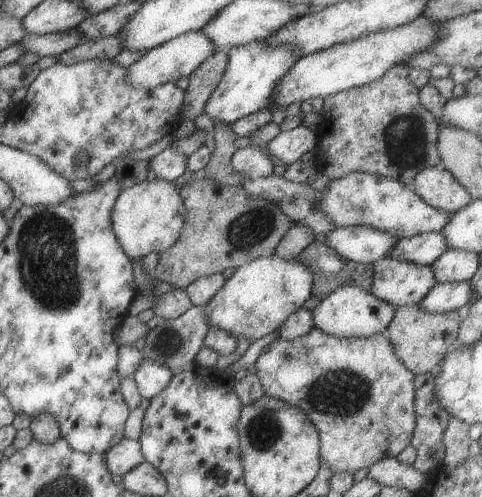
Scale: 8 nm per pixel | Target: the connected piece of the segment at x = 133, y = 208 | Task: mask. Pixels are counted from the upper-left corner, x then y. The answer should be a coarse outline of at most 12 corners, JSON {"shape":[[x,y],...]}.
{"shape":[[175,181],[122,189],[114,234],[133,261],[176,244],[187,212]]}

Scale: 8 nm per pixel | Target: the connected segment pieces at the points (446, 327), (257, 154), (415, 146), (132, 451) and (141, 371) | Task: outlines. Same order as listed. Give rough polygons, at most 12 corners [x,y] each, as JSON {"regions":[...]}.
{"regions":[[[400,306],[384,331],[415,375],[458,346],[463,311]],[[257,146],[235,150],[232,168],[245,179],[266,178],[275,163]],[[406,64],[323,99],[314,162],[412,188],[440,122]],[[122,438],[105,454],[112,476],[145,461],[139,440]],[[144,359],[133,379],[141,396],[152,400],[174,374]]]}

